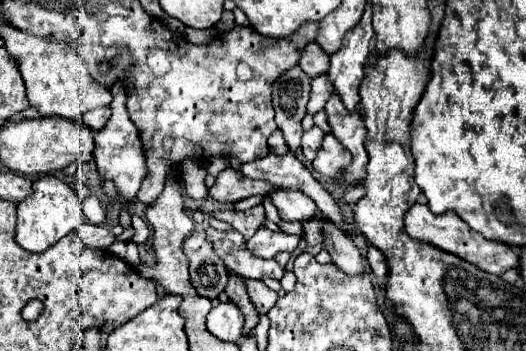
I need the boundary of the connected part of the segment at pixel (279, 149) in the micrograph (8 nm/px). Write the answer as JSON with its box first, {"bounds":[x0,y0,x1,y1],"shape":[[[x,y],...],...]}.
{"bounds":[268,131,290,155],"shape":[[[274,131],[274,133],[270,135],[270,139],[268,139],[268,147],[270,147],[270,151],[274,151],[276,155],[284,155],[284,153],[290,151],[280,131]]]}

